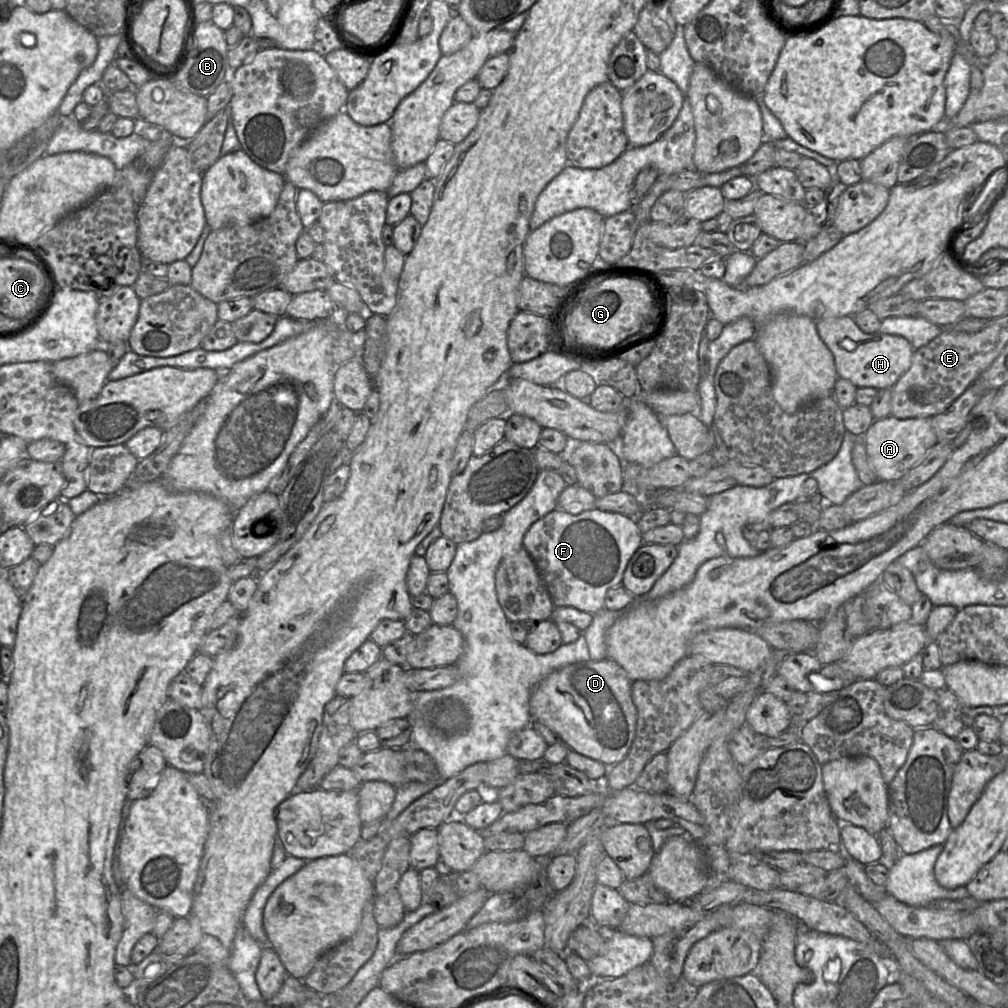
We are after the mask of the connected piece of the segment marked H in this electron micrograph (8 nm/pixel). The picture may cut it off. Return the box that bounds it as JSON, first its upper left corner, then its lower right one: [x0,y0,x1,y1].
[816,316,915,388]

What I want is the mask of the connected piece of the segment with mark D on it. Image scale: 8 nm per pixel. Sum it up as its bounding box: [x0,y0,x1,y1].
[530,659,637,767]

